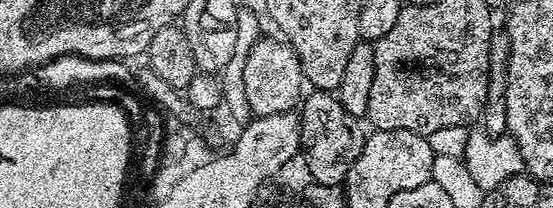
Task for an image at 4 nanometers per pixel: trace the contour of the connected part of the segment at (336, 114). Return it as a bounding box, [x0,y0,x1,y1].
[298,90,365,186]

